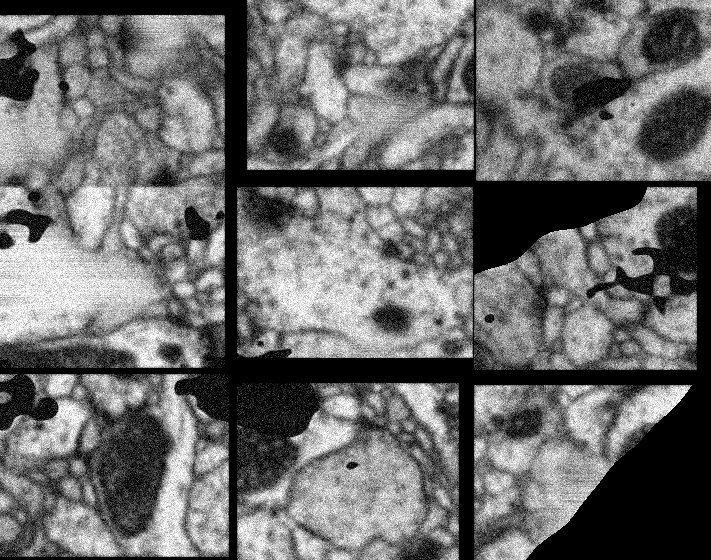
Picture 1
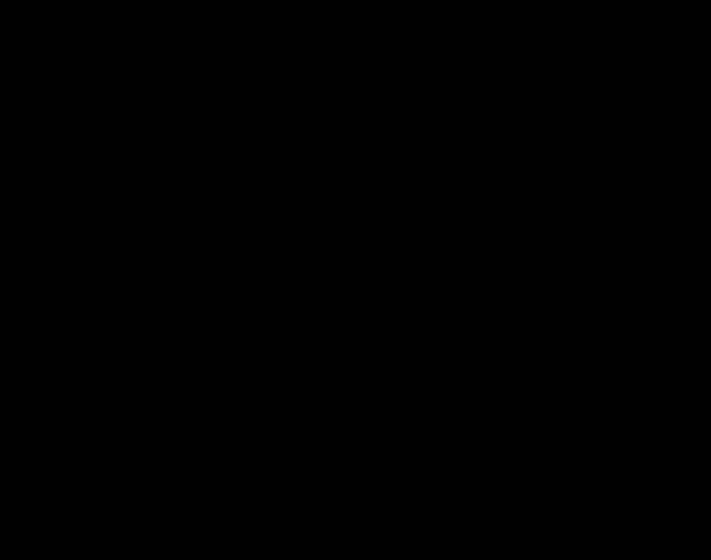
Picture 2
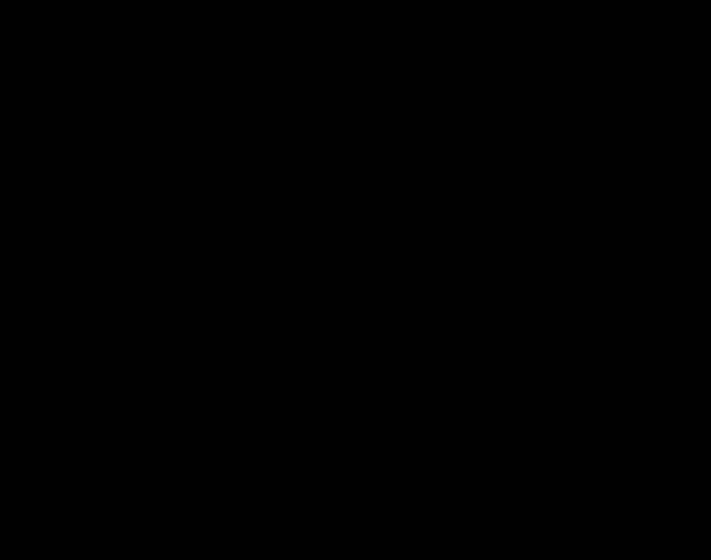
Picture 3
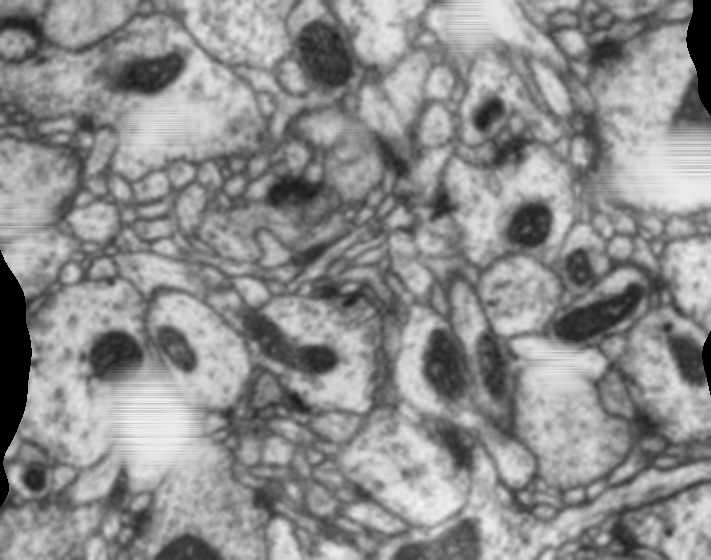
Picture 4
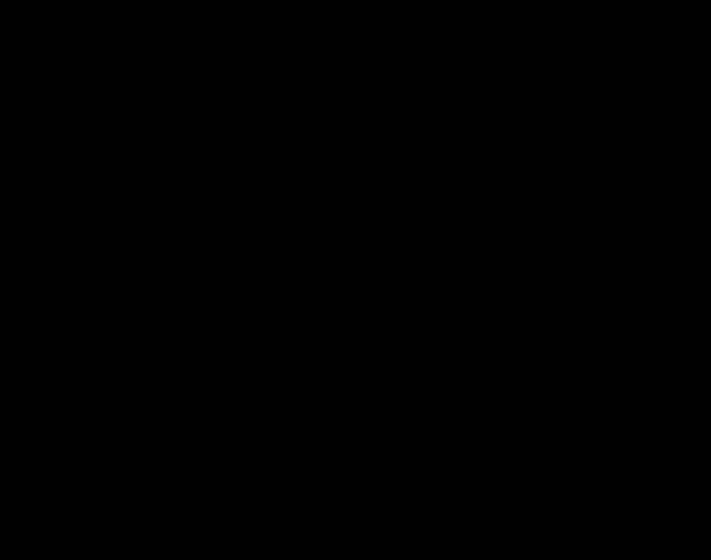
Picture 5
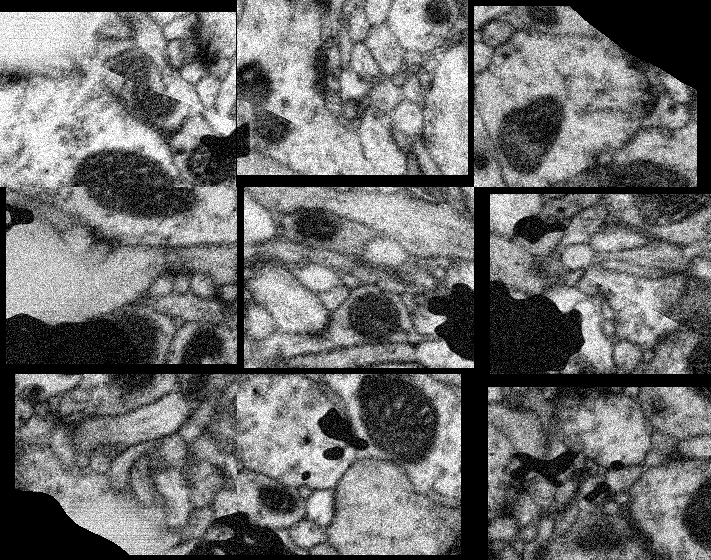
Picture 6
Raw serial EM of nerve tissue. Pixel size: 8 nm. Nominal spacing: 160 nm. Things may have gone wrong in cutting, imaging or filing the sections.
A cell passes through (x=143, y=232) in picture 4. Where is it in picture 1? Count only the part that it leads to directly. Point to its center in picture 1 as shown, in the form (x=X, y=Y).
(x=409, y=198)

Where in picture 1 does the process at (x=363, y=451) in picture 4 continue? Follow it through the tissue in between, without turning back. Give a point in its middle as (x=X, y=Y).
(x=76, y=527)

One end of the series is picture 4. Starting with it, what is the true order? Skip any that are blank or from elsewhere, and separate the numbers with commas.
4, 1, 6

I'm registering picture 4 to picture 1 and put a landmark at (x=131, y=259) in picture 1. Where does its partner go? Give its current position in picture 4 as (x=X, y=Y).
(x=224, y=434)

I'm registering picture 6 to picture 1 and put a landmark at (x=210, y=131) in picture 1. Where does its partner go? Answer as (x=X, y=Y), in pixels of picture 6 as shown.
(x=187, y=422)

